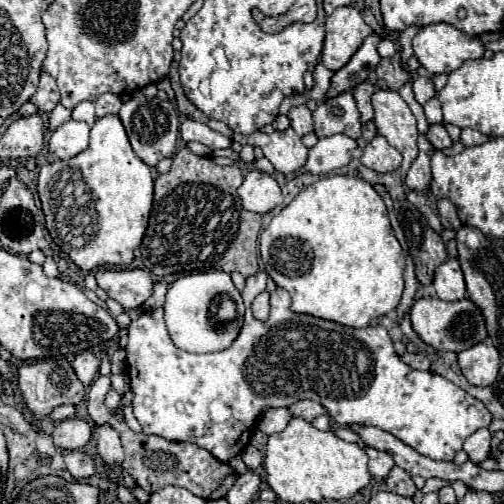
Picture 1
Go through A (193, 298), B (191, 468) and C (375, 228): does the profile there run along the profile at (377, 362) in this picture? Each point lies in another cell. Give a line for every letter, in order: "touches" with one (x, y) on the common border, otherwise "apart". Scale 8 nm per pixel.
A: touches (207, 352)
B: touches (188, 442)
C: touches (317, 316)

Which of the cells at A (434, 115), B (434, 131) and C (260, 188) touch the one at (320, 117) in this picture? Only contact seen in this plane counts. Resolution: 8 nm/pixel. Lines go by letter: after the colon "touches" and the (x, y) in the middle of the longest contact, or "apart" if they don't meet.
A: apart
B: apart
C: apart

